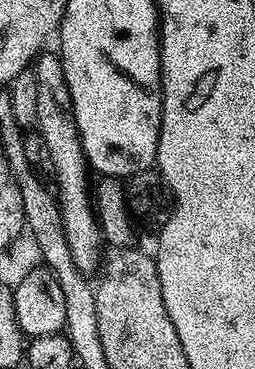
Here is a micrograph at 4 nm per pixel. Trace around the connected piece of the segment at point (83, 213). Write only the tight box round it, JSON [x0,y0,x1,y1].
[33,52,102,277]

